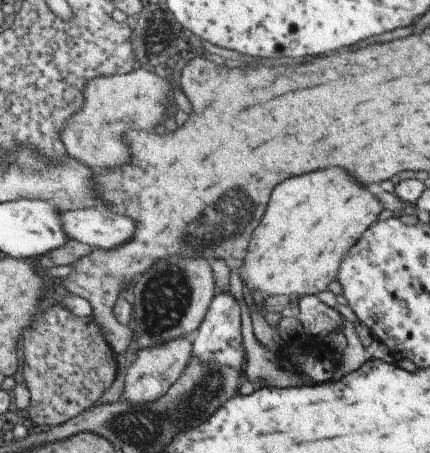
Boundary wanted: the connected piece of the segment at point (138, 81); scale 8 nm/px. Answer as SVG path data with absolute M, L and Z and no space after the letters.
M139 65L128 74L92 78L84 86L86 102L82 110L76 112L60 132L66 152L94 170L108 170L110 166L118 164L122 166L124 162L128 162L128 148L122 144L120 136L128 128L152 130L158 122L166 118L166 114L174 112L174 108L168 106L166 96L172 96L166 80Z

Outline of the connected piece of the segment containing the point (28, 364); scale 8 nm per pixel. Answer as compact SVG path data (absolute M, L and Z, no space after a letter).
M62 304L38 312L32 318L32 324L22 332L22 346L23 376L32 396L26 409L27 420L36 428L64 424L96 406L114 384L119 370L116 353L94 316L76 316Z

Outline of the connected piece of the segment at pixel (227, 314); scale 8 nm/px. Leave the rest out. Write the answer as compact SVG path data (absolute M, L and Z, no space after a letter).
M230 290L217 292L212 299L202 324L192 336L192 356L202 364L215 364L242 369L245 364L245 352L241 329L242 308Z

